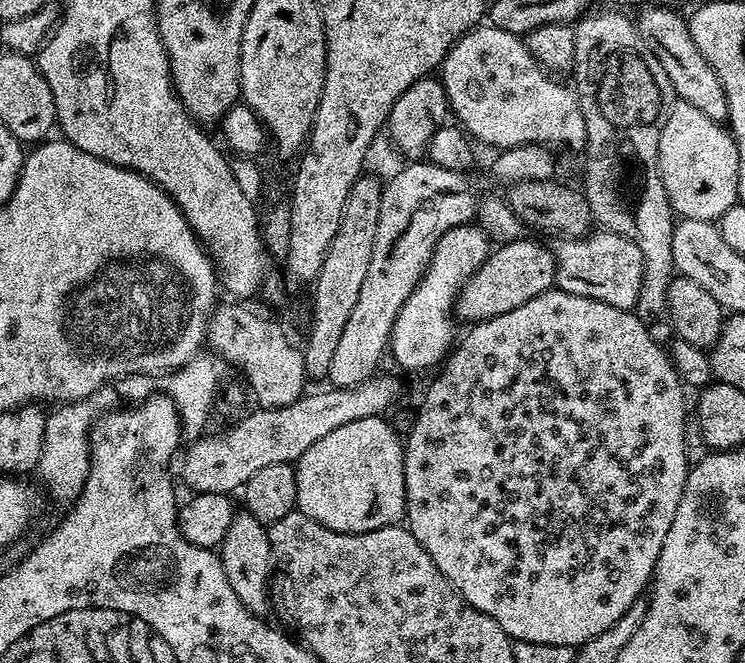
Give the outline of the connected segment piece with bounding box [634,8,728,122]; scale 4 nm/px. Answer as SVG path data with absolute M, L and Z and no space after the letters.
M644 8L634 16L634 23L650 54L654 54L662 70L666 70L673 93L683 103L694 106L694 110L702 110L706 118L717 122L727 121L728 107L720 79L702 54L698 54L698 48L690 38L687 19L683 15L680 17L672 8Z

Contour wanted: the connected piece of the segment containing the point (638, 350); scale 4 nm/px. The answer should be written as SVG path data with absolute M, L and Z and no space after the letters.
M549 290L538 294L538 298L530 298L530 302L526 302L506 314L498 314L489 320L473 323L469 328L472 329L465 334L464 341L461 344L459 341L451 349L447 359L443 361L442 367L439 369L440 377L429 386L428 393L425 394L424 401L421 402L420 409L416 412L416 421L413 422L412 429L408 432L408 440L406 436L403 441L406 527L412 531L414 538L418 538L418 542L426 550L426 554L430 554L430 558L434 558L434 566L438 566L438 570L442 570L442 574L456 589L457 594L472 608L494 618L494 622L498 622L498 626L502 626L502 630L511 636L513 641L525 640L535 644L570 644L573 646L585 644L598 638L598 634L610 630L614 626L614 622L618 622L618 618L622 618L622 614L626 614L626 610L630 610L630 606L634 606L634 602L645 595L655 573L658 554L662 550L662 542L666 542L666 533L670 531L670 524L674 522L674 510L678 510L678 502L682 498L682 490L690 467L689 455L684 448L685 385L676 369L673 368L669 353L648 337L646 326L642 326L642 322L638 322L635 311L615 308L606 302L598 302L578 294Z

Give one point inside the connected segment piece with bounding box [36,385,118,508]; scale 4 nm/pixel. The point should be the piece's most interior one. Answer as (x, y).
(63, 466)

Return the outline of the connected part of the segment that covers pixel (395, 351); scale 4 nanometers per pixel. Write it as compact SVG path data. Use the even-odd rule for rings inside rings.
M471 223L456 229L460 231L460 236L451 236L448 232L442 234L439 245L432 252L432 259L416 283L416 288L406 298L392 327L390 356L408 372L420 372L423 368L435 369L449 355L454 344L452 320L454 321L456 295L460 293L462 285L482 266L490 251L487 236L468 236L468 232L484 234L483 228Z

